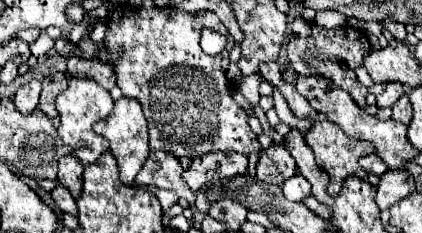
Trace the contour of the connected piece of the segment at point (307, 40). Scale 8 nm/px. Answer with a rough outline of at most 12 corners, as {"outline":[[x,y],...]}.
{"outline":[[294,19],[286,53],[298,75],[326,77],[366,107],[354,67],[366,33]]}

